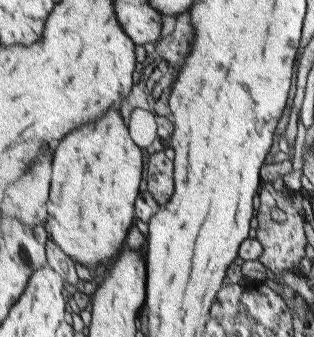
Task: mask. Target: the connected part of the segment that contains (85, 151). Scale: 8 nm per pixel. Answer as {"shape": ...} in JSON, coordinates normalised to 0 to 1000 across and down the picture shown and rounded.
{"shape":[[[360,315],[334,329],[328,347],[280,362],[280,377],[261,371],[255,383],[229,389],[229,401],[217,401],[217,412],[197,412],[172,442],[172,472],[159,496],[166,525],[153,573],[146,685],[162,688],[166,715],[197,751],[287,801],[312,780],[338,780],[369,763],[408,691],[401,680],[427,665],[439,549],[452,519],[452,454],[417,415],[401,374],[369,315]]]}

